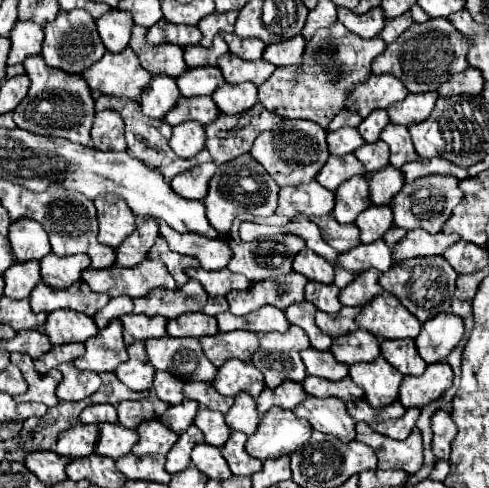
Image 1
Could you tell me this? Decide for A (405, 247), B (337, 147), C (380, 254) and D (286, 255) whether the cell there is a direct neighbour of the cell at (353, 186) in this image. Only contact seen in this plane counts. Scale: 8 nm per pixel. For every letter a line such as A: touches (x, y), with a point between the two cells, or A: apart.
A: apart
B: apart
C: apart
D: apart

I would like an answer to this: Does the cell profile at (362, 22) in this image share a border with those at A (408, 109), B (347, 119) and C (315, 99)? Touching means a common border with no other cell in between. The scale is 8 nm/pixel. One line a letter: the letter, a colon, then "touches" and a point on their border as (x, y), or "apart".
A: apart
B: apart
C: touches (353, 32)

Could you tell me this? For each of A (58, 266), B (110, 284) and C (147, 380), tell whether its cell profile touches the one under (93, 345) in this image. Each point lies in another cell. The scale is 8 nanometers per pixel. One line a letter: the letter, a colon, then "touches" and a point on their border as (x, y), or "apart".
A: apart
B: apart
C: touches (124, 361)

